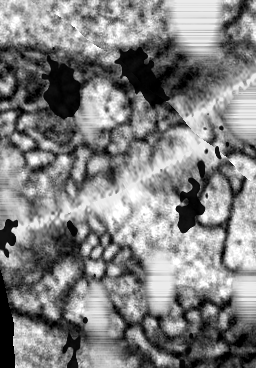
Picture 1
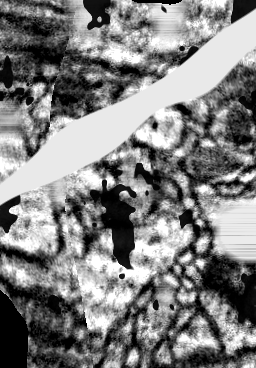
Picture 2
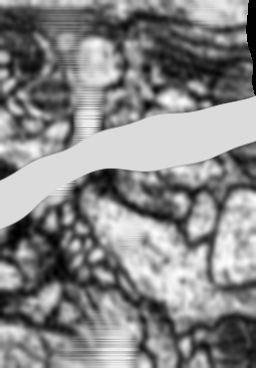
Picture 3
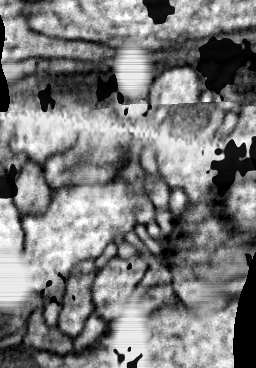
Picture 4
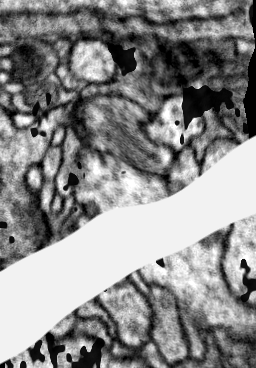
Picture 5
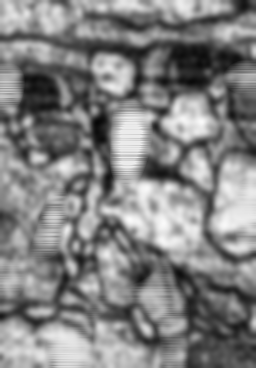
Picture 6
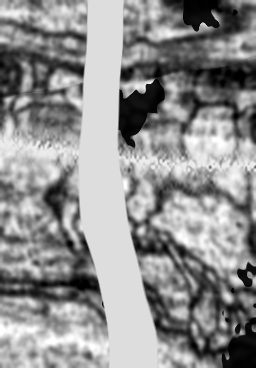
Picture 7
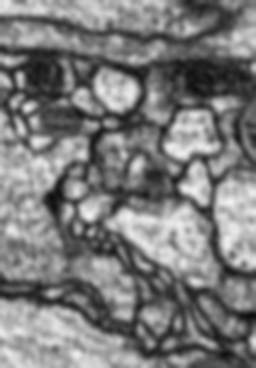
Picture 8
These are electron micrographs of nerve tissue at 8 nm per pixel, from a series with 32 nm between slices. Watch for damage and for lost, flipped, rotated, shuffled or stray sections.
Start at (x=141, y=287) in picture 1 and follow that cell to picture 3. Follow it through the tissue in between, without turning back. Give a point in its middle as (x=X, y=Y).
(x=120, y=315)

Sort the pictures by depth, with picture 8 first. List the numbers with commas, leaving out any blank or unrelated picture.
8, 7, 6, 5, 4, 3, 2, 1

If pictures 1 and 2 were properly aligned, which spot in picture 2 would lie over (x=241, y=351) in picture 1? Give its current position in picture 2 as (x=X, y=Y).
(x=52, y=352)

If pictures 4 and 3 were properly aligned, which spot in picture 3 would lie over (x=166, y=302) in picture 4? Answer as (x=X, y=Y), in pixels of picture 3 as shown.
(x=66, y=322)

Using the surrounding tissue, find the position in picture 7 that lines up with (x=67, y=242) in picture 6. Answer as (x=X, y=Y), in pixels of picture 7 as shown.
(x=71, y=223)

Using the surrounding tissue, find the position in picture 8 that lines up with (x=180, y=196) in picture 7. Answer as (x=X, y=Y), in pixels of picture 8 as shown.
(x=137, y=199)

